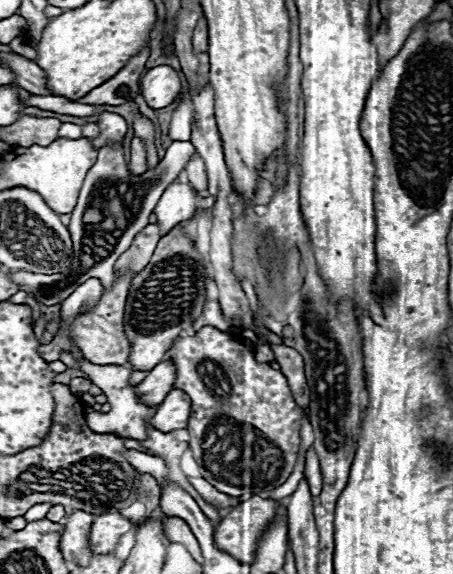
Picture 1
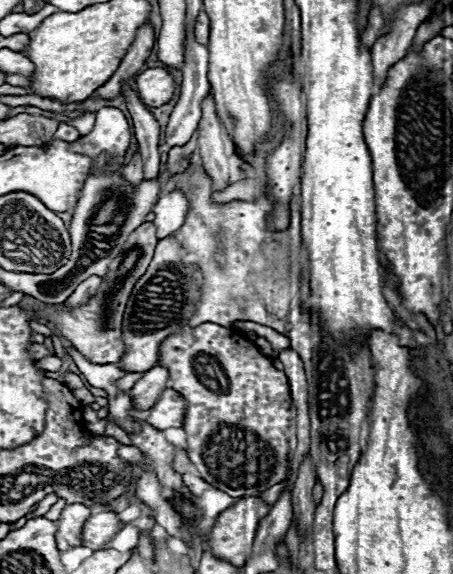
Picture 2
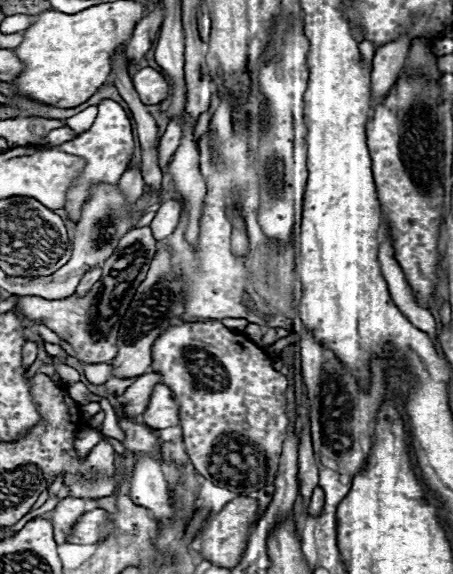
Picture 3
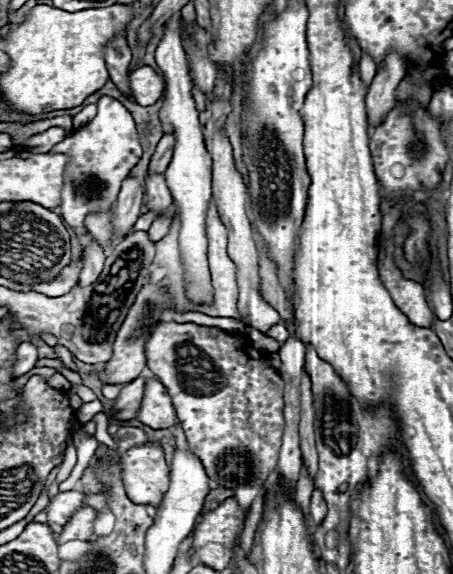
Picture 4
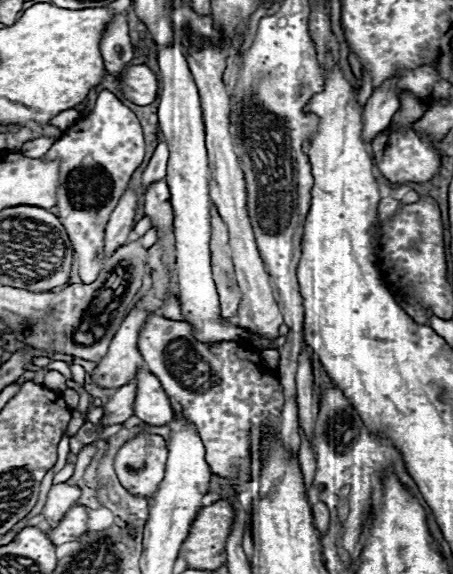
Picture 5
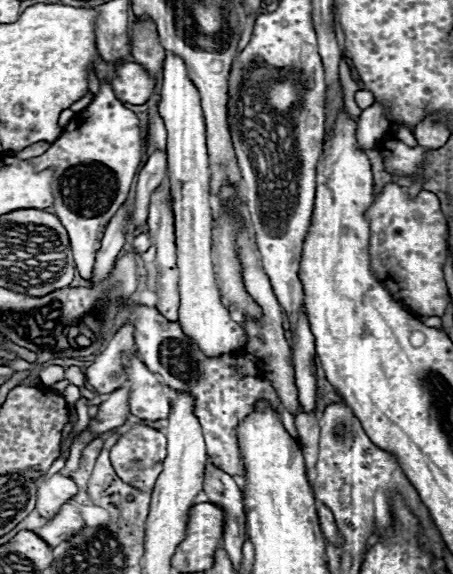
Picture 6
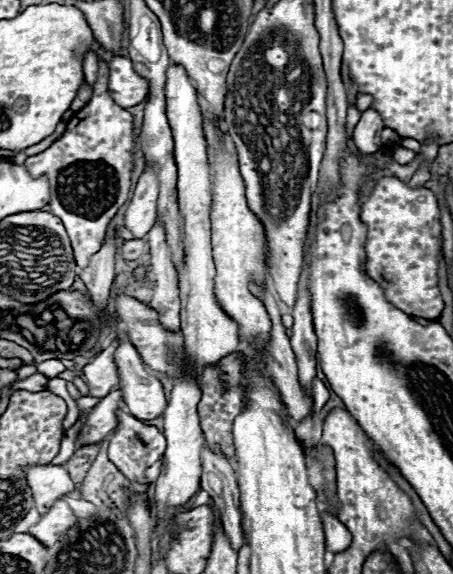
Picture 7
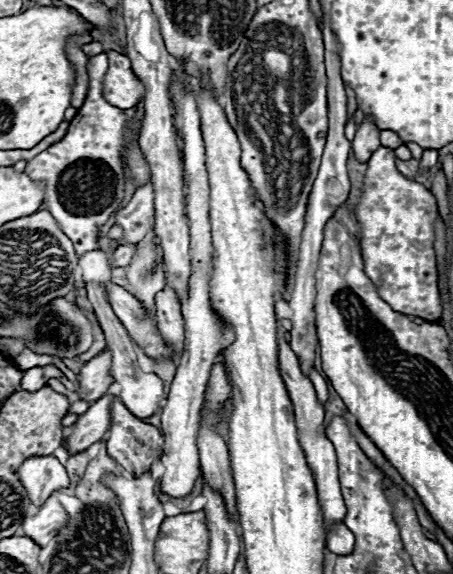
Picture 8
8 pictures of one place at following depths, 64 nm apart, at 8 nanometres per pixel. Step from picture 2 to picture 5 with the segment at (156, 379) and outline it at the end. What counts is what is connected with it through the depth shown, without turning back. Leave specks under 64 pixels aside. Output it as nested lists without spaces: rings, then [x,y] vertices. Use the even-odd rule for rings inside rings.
[[[130,382],[126,386],[120,386],[114,396],[102,406],[104,416],[100,420],[100,426],[114,426],[124,424],[132,416],[132,400],[136,396],[136,382]]]

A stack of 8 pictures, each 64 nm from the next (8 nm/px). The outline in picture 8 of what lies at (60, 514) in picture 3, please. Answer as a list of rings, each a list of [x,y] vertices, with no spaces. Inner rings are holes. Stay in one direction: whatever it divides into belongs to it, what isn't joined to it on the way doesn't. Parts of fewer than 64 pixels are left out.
[[[30,456],[18,466],[16,474],[34,506],[40,506],[52,492],[70,484],[66,468],[54,456]]]

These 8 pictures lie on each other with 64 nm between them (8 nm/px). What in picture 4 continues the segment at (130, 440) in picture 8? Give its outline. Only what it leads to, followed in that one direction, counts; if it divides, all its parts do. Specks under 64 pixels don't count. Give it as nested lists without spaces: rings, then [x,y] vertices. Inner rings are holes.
[[[160,442],[128,448],[120,456],[126,494],[136,504],[158,506],[168,488],[168,464]]]

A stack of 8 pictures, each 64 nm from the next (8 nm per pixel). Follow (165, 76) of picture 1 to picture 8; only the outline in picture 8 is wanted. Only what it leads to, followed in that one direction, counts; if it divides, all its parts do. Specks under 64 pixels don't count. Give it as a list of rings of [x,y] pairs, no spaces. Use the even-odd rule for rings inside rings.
[[[108,50],[106,56],[108,56],[108,72],[102,80],[104,100],[122,110],[136,106],[144,96],[144,86],[134,76],[130,60],[114,50]]]

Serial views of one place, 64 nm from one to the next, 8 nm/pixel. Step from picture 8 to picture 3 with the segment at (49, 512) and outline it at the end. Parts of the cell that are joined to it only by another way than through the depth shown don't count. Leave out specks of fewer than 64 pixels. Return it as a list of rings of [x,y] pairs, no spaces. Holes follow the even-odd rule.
[[[100,508],[88,510],[72,526],[72,532],[68,534],[66,540],[74,542],[74,544],[98,544],[102,540],[102,536],[98,534],[98,526],[106,520],[108,520],[108,514],[104,510],[100,510]]]

